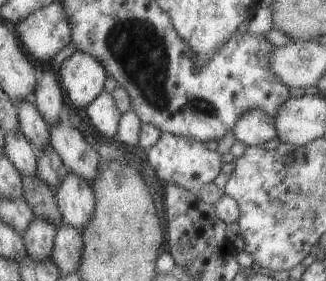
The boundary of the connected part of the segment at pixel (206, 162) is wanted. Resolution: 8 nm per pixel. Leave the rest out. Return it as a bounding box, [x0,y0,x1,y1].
[145,132,223,194]

